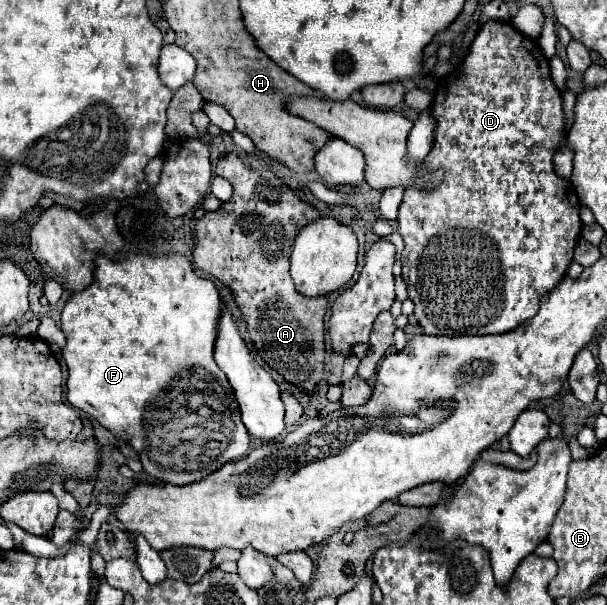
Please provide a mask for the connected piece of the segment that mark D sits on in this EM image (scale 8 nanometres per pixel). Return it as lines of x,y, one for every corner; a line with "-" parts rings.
489,20
479,28
473,44
469,46
465,60
459,66
455,66
451,74
437,80
437,92
433,96
433,118
435,118
435,144
427,154
423,168
427,168
427,172
443,168
445,170
443,182
431,192
421,192
415,186
407,188
397,218
397,232
405,240
403,276
407,282
409,300
415,304
415,318
425,334
437,334
437,336
509,332
519,324
523,324
525,320
533,318
539,310
541,296
553,290
559,284
559,280
565,276
573,260
573,250
577,246
581,226
583,226
579,218
579,200
575,188
571,186
569,180
557,176
553,168
553,156
561,140
565,138
565,116
561,106
561,92
555,88
549,76
549,60
543,56
535,40
529,40
527,36
517,32
509,22

